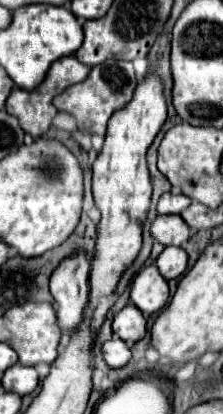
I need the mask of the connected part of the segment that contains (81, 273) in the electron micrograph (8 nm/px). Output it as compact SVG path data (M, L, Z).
M75 252L75 256L67 256L63 264L59 264L51 274L51 294L59 304L57 320L59 328L69 334L73 332L81 320L83 310L89 298L89 260L87 252Z

